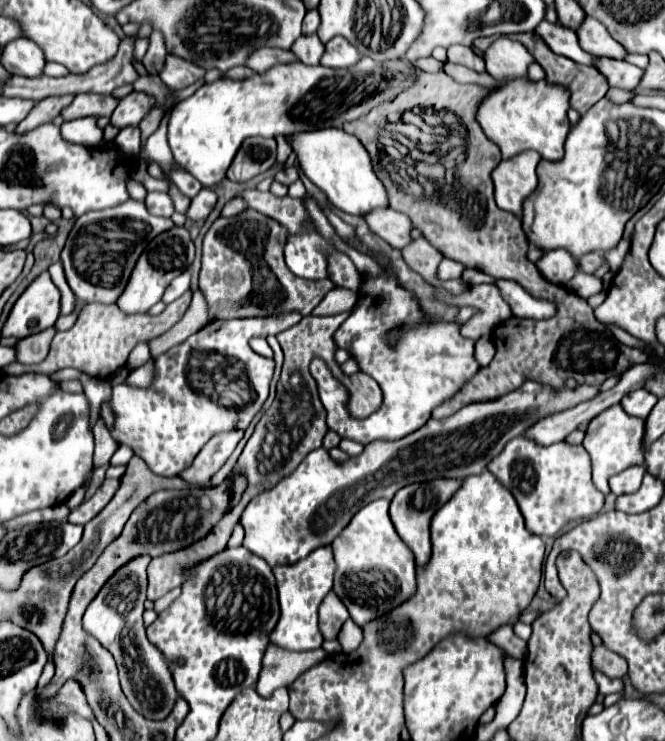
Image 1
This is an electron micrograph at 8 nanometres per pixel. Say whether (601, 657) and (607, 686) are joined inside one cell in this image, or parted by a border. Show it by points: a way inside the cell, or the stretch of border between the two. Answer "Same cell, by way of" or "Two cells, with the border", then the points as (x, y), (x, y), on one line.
Two cells, with the border (594, 670), (601, 670), (606, 676), (608, 676), (608, 678), (611, 679), (622, 679)

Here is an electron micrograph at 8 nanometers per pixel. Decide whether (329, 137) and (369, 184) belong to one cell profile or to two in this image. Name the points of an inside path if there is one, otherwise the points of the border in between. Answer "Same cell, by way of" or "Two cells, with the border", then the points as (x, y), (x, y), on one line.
Same cell, by way of (344, 159)

